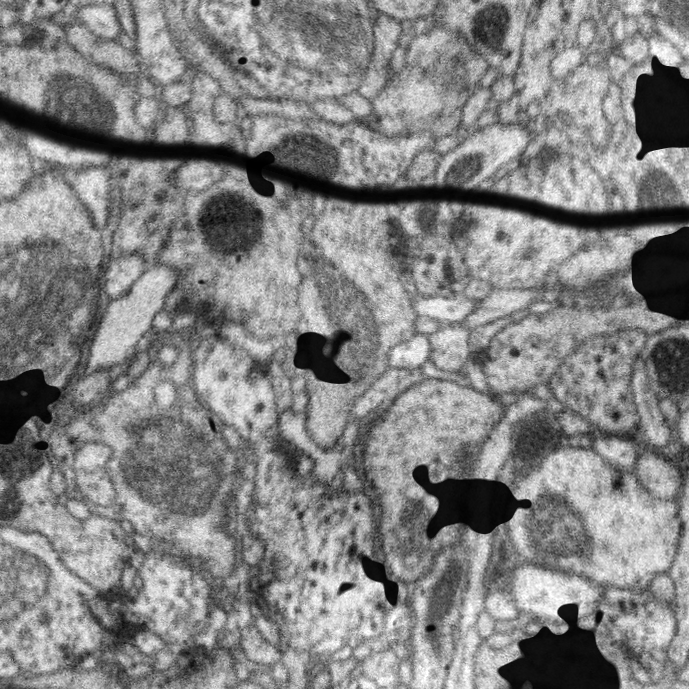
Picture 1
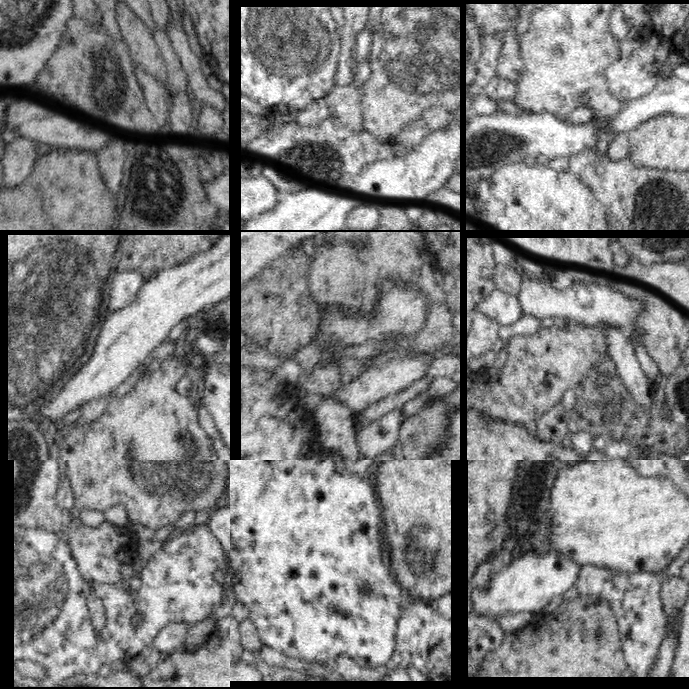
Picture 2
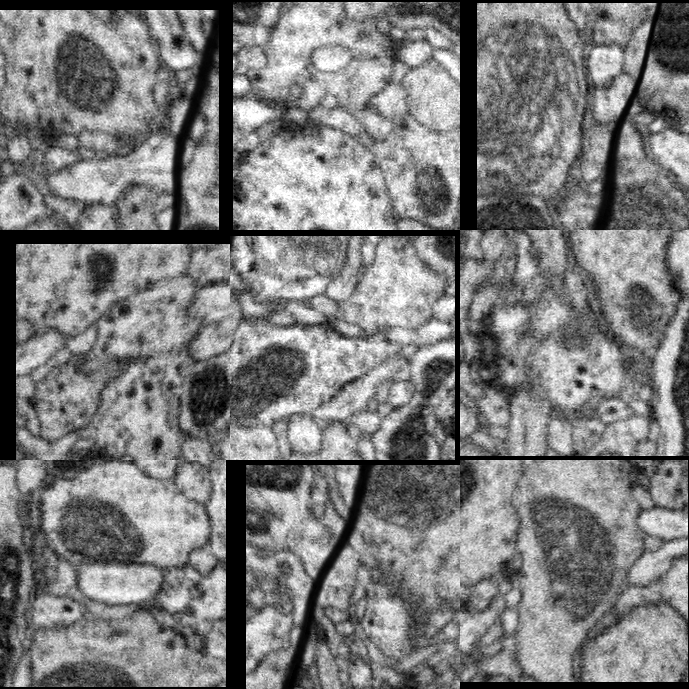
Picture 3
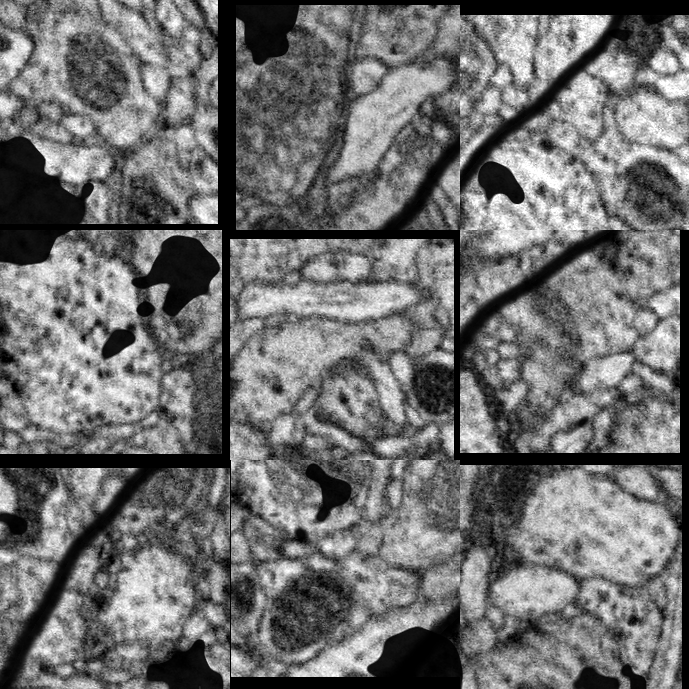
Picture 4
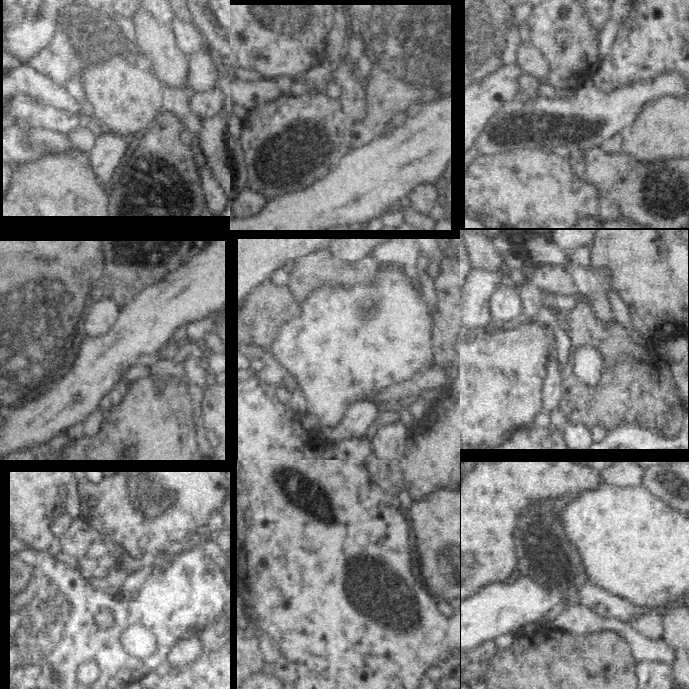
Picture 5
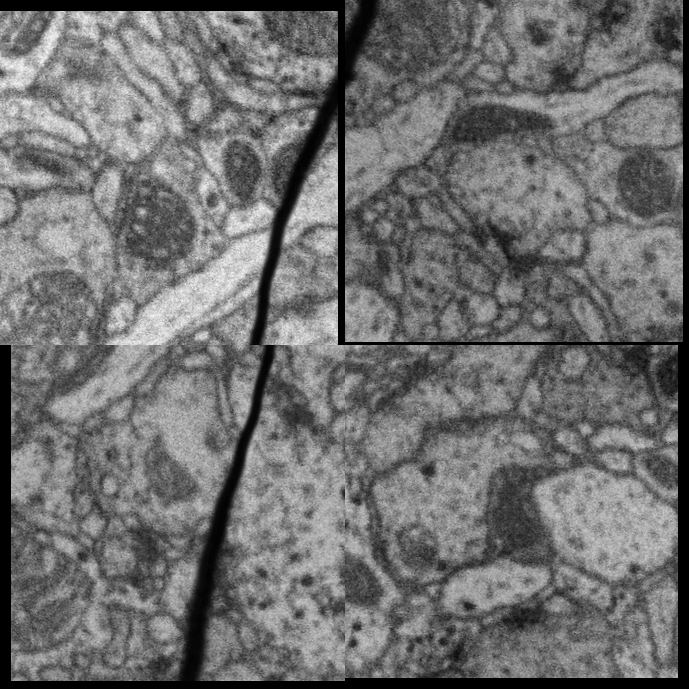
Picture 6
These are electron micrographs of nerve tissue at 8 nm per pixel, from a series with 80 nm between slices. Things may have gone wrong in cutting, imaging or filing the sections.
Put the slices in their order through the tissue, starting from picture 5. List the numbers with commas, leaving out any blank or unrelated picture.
5, 6, 2, 4, 1, 3

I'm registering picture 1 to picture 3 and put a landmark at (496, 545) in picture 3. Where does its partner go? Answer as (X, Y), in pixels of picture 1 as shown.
(284, 300)

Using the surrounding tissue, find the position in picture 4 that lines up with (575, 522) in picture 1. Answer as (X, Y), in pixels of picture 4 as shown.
(566, 528)

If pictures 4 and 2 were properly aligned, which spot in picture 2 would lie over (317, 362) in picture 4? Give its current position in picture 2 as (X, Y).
(576, 368)

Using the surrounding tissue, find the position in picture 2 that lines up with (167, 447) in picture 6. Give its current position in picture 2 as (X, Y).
(141, 452)

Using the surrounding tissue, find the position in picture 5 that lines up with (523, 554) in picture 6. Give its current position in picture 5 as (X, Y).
(543, 570)

